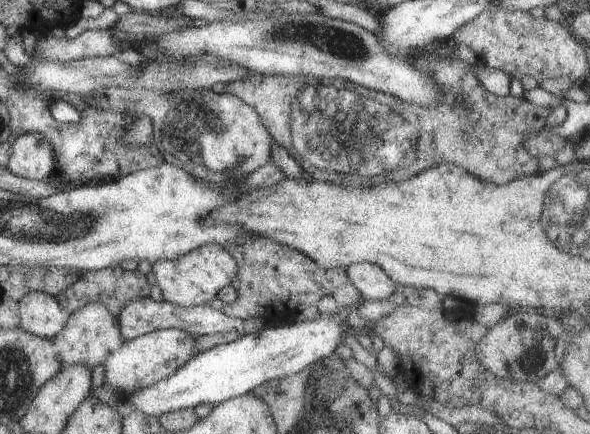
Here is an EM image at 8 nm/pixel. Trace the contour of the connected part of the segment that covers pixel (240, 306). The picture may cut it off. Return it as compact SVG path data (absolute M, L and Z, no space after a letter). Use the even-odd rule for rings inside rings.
M253 236L248 240L234 244L231 242L225 249L236 259L238 272L235 274L231 285L238 293L237 299L231 304L224 304L222 312L230 318L242 320L261 317L268 322L268 326L282 326L292 323L300 315L303 307L317 306L319 300L332 293L342 285L349 284L347 268L322 268L316 261L300 251L287 248L283 244L271 241L263 236Z

